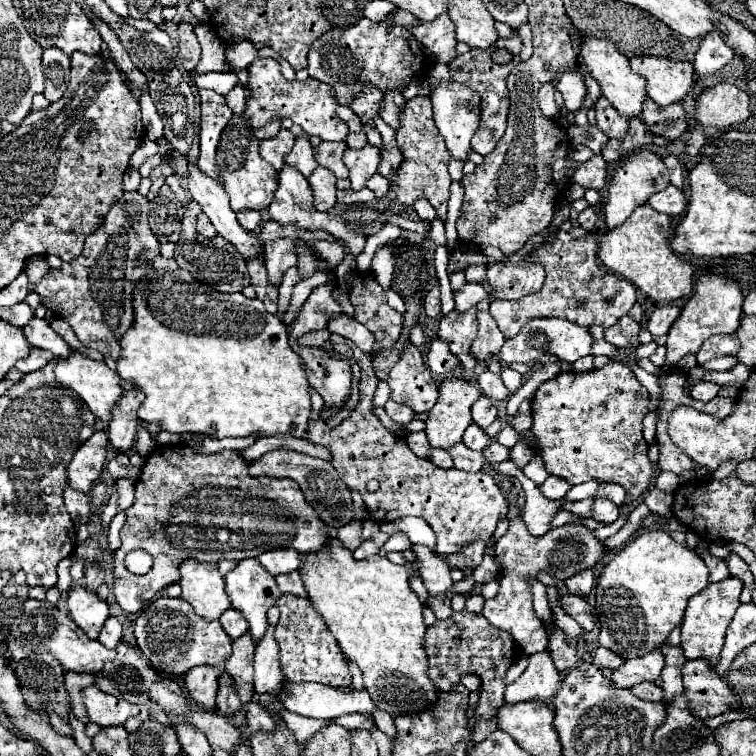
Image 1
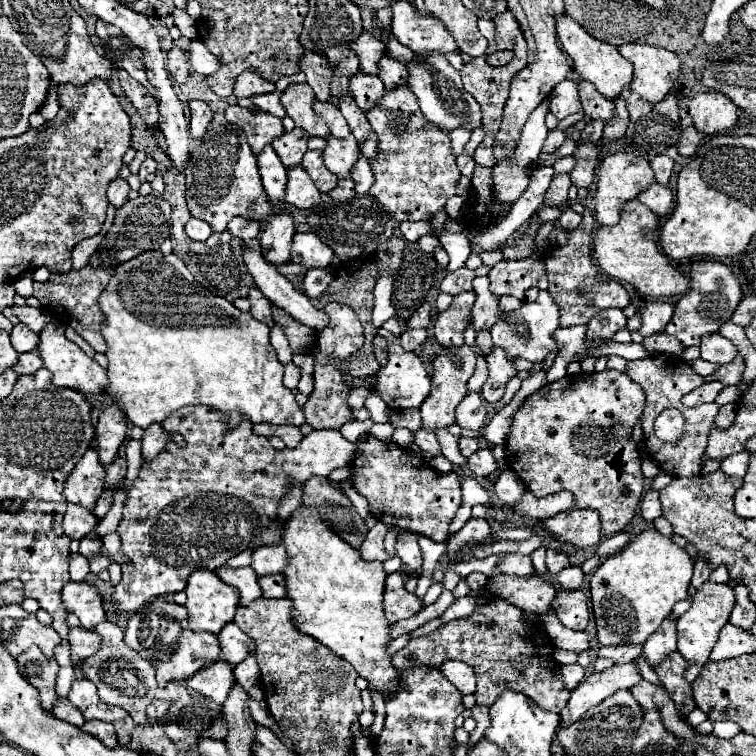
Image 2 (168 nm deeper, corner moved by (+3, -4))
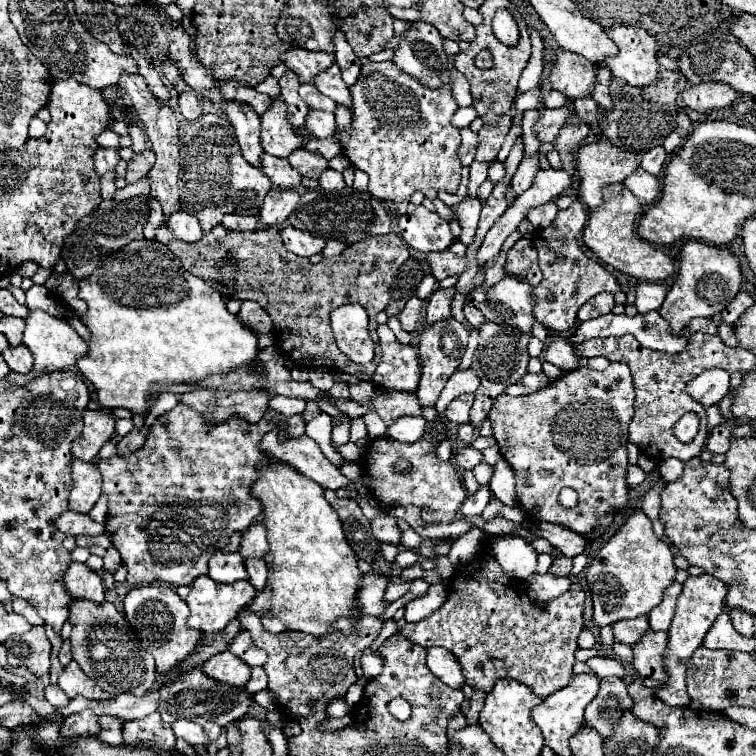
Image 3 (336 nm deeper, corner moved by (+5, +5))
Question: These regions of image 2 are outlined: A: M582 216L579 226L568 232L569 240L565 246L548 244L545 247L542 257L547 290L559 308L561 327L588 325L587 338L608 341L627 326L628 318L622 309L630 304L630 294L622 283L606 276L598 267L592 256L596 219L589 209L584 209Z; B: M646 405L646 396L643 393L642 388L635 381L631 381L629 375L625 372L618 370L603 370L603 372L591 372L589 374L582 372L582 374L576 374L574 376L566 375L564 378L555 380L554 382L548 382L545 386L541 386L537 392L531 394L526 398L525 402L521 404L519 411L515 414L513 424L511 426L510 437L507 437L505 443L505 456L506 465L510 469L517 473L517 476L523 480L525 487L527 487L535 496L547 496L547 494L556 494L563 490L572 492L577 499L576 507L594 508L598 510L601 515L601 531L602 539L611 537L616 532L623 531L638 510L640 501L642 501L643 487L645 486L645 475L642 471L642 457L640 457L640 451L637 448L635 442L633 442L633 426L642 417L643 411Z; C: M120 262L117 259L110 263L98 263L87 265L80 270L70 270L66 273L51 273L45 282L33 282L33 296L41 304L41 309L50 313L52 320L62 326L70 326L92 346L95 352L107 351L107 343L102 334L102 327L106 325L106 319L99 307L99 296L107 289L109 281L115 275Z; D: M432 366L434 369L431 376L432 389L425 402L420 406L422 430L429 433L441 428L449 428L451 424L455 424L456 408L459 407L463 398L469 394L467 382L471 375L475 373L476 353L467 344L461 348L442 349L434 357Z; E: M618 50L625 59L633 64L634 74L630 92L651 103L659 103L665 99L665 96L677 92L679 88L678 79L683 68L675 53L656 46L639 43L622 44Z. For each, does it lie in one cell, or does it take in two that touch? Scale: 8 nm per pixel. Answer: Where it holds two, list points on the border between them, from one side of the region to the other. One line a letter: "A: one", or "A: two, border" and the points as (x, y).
A: two, border (621, 309), (619, 307), (609, 307), (600, 310), (588, 324)
B: one
C: one
D: one
E: one

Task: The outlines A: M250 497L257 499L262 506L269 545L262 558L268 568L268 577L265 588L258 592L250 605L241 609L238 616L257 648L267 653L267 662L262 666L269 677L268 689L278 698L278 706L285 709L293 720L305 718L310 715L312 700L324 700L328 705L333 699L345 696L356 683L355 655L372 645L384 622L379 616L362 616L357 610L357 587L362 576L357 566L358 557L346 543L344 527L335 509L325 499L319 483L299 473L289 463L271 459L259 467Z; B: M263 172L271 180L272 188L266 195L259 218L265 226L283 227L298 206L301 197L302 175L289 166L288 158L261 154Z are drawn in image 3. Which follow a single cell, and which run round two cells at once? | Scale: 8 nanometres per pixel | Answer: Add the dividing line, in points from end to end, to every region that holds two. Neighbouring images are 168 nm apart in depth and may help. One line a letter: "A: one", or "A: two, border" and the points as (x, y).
A: two, border (247, 607), (270, 633), (299, 630), (319, 636), (328, 632), (340, 617), (362, 617)
B: two, border (273, 187), (297, 187), (300, 189)

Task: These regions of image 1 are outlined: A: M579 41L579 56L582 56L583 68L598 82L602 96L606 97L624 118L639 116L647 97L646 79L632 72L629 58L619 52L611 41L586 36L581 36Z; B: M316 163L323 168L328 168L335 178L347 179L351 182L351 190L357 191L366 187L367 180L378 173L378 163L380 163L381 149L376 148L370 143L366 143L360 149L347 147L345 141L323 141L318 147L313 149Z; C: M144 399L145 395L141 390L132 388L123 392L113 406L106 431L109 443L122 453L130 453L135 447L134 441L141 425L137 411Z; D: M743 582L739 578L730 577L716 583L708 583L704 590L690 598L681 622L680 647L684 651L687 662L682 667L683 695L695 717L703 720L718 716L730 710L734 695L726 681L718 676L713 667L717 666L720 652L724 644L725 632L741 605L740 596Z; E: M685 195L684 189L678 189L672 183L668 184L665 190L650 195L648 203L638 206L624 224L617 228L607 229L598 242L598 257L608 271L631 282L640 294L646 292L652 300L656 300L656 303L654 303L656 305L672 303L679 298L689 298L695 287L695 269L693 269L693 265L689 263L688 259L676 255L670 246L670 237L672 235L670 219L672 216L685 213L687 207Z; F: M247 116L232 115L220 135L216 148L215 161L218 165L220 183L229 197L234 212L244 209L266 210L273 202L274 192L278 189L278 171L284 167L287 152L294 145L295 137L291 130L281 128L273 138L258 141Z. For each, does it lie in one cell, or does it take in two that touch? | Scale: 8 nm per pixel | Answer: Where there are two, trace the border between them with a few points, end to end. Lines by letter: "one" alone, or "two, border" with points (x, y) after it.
A: one
B: two, border (347, 147), (341, 155), (341, 161), (347, 169), (348, 177)
C: one
D: two, border (687, 660), (700, 657), (705, 659), (712, 667)
E: two, border (647, 204), (659, 211), (670, 217)
F: two, border (259, 141), (258, 152), (276, 171)

